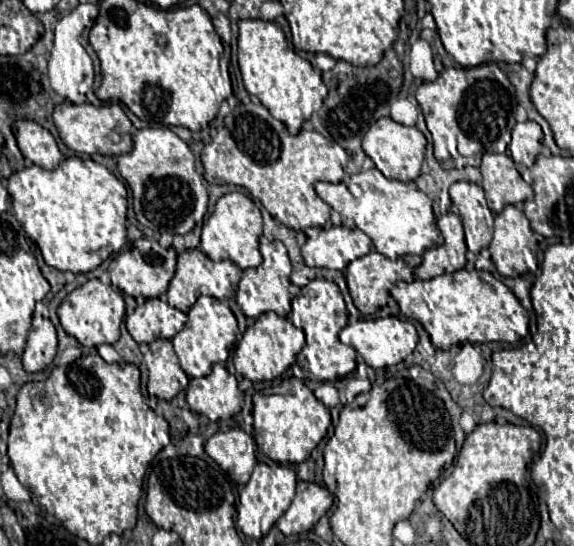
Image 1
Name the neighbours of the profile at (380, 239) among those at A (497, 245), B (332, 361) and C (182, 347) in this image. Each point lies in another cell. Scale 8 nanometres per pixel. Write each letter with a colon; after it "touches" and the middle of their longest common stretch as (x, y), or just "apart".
A: apart
B: apart
C: apart

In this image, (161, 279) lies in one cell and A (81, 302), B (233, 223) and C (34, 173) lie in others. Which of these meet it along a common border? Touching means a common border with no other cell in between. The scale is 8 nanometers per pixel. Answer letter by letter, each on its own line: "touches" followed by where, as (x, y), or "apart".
A: touches (115, 288)
B: apart
C: touches (120, 251)

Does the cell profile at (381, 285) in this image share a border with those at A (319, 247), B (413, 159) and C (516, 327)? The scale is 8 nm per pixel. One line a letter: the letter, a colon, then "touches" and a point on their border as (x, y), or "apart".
A: touches (356, 258)
B: apart
C: touches (392, 287)

